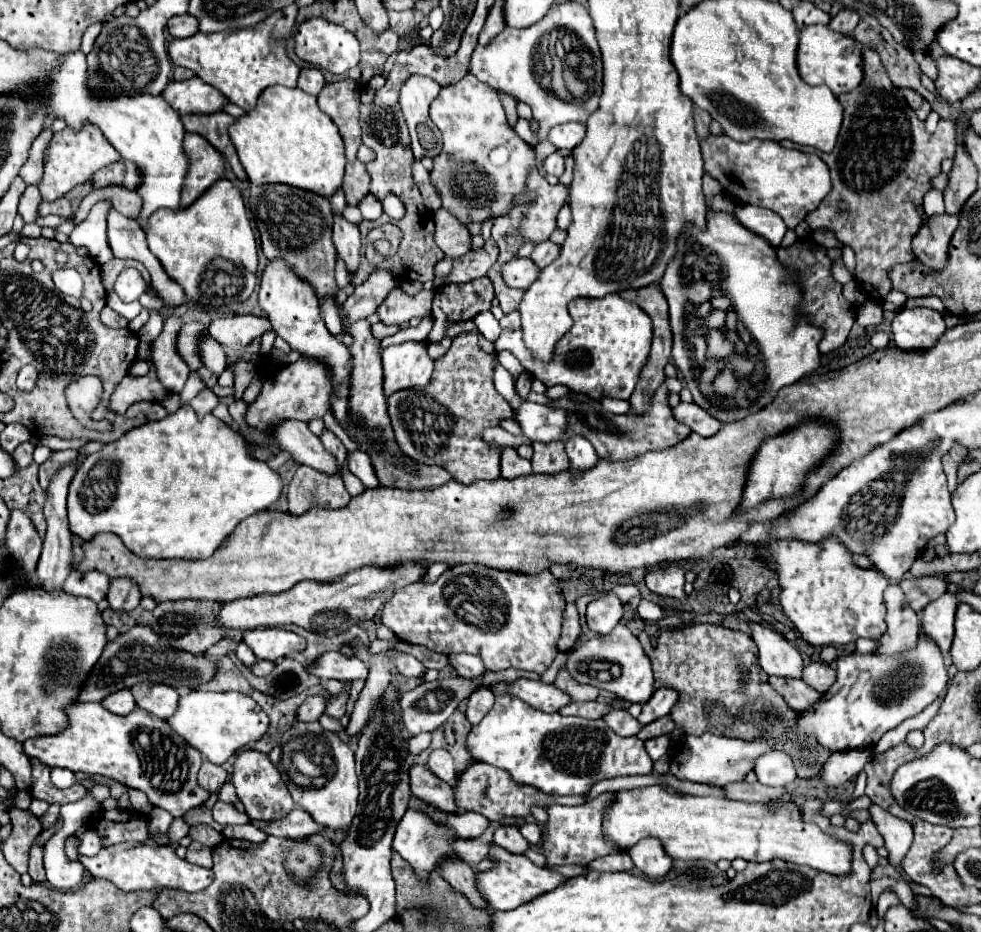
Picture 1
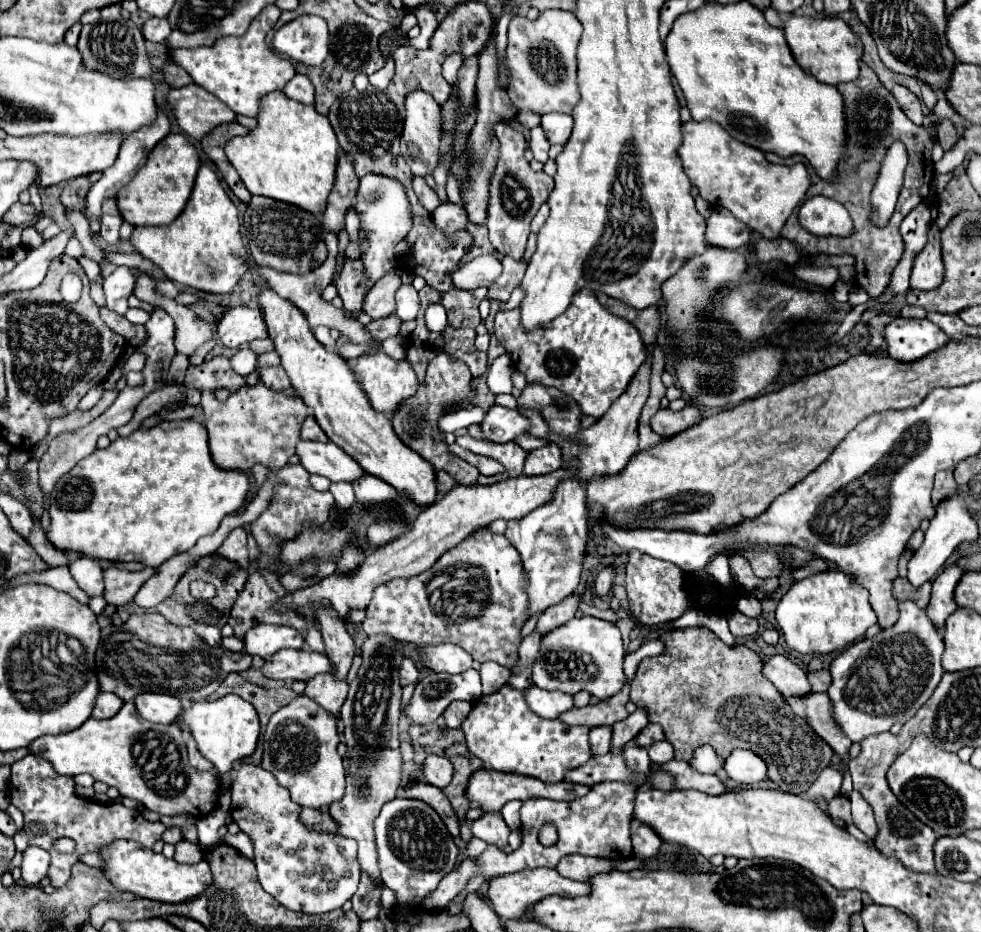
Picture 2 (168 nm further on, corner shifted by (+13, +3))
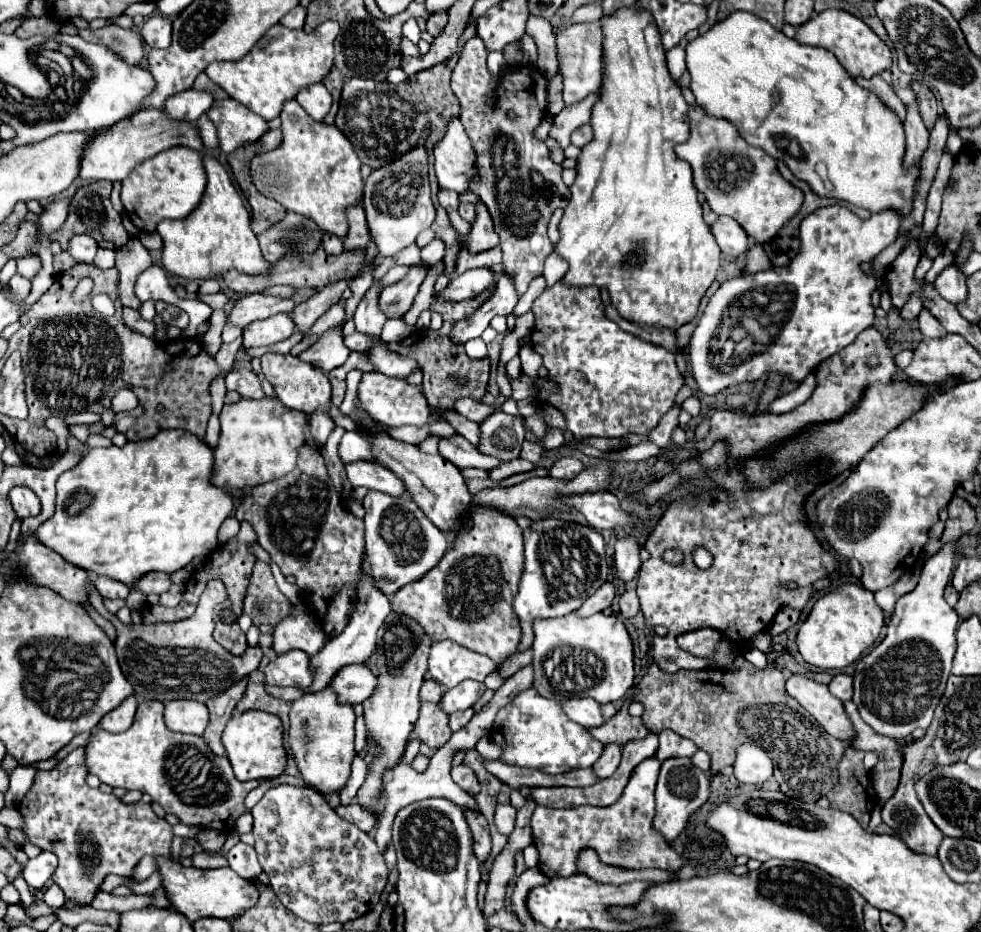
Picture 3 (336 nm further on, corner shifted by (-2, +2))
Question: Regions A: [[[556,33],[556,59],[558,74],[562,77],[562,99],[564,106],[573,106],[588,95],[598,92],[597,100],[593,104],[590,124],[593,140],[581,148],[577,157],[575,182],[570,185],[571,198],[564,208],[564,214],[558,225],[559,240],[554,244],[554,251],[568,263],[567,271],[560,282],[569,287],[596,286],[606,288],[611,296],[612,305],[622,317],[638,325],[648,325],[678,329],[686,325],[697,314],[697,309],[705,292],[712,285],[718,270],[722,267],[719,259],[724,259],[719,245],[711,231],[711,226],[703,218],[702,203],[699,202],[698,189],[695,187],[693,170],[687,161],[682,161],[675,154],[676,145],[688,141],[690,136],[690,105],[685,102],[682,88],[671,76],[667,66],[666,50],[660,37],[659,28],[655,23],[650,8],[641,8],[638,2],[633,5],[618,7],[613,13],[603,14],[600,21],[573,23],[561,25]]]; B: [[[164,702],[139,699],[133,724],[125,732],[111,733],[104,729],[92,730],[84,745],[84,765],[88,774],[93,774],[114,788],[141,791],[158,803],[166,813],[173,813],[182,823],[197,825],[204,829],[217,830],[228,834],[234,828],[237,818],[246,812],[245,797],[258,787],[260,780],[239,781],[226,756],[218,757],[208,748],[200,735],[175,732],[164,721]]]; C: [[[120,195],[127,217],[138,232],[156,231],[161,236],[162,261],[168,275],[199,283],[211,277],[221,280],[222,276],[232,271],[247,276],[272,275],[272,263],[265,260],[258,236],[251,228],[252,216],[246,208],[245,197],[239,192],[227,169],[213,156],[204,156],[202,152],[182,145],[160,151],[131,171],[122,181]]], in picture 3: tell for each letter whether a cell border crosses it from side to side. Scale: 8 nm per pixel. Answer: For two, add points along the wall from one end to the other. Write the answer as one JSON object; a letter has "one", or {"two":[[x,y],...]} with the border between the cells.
{"A":{"two":[[600,21],[601,80],[598,91]]},"B":"one","C":{"two":[[204,156],[206,182],[200,201],[182,218],[163,219],[156,226],[156,230]]}}

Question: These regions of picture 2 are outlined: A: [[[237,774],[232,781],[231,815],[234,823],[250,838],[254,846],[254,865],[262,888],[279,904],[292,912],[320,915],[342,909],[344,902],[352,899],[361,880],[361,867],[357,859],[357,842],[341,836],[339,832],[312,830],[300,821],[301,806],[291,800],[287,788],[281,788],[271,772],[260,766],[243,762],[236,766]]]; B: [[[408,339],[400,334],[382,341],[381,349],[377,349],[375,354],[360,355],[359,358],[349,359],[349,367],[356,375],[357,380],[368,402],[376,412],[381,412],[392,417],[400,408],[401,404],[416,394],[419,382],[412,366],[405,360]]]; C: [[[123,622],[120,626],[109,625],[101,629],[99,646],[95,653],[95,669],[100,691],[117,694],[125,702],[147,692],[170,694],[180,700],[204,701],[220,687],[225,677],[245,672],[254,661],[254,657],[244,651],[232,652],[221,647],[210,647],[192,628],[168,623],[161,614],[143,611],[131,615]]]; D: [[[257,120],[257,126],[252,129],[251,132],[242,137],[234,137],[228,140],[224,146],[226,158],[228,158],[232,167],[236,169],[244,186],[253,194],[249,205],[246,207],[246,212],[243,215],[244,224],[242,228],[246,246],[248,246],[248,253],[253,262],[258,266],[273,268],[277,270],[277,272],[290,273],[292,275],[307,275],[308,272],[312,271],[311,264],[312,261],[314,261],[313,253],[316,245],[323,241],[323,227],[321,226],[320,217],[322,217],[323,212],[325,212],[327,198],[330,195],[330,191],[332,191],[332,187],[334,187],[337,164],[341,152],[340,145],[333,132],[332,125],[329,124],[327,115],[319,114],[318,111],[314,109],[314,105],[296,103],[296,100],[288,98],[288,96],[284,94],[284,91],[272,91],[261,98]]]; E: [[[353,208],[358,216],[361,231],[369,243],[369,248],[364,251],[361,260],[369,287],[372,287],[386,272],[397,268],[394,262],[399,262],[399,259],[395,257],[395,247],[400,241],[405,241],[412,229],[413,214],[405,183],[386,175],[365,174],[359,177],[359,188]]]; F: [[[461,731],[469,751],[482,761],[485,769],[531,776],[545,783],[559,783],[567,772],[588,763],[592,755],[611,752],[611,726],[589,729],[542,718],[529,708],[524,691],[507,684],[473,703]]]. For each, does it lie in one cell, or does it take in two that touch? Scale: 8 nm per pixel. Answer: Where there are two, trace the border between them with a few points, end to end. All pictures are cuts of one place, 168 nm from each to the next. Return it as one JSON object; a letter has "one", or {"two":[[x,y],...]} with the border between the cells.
{"A":"one","B":{"two":[[381,348],[393,359],[404,359]]},"C":"one","D":{"two":[[253,195],[263,195],[291,203],[304,208],[319,218]]},"E":"one","F":{"two":[[589,729],[588,745],[593,754]]}}

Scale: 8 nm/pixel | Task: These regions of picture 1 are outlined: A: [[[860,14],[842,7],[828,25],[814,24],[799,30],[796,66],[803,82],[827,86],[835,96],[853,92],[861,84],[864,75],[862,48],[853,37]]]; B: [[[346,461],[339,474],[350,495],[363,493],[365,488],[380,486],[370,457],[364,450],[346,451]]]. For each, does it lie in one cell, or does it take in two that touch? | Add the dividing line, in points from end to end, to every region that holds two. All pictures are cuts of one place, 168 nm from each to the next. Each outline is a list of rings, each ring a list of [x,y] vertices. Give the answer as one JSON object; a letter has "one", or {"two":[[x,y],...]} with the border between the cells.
{"A":{"two":[[828,25],[832,30],[852,36]]},"B":{"two":[[346,465],[355,476],[366,487]]}}

